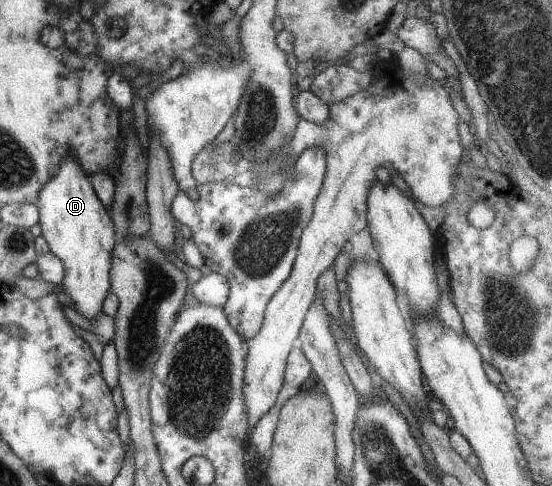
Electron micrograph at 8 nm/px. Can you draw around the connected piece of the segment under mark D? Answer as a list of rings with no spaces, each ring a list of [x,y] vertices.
[[[66,155],[57,168],[57,172],[39,189],[36,203],[41,236],[46,240],[49,251],[62,262],[64,273],[61,279],[64,293],[70,297],[72,311],[79,320],[89,324],[101,313],[101,305],[110,289],[109,269],[111,266],[112,249],[115,246],[115,227],[107,209],[96,197],[88,175],[77,164],[73,156]]]

